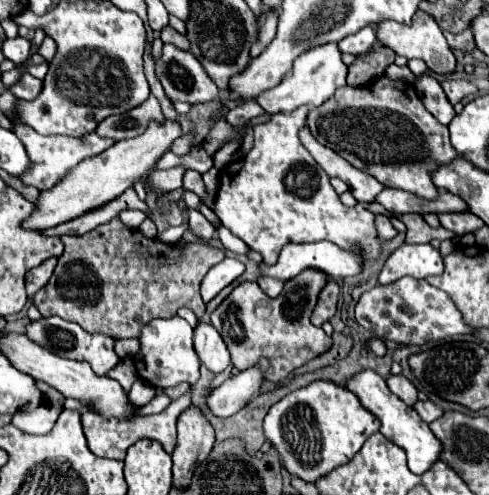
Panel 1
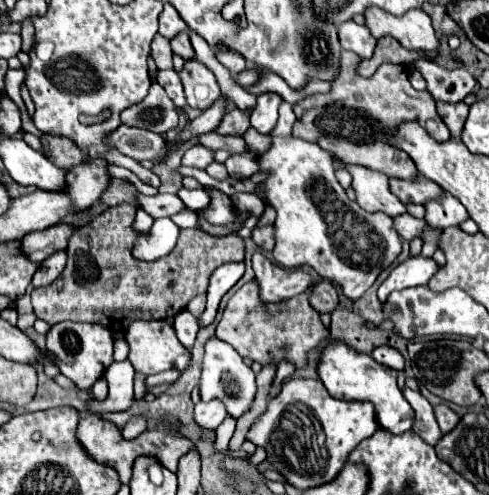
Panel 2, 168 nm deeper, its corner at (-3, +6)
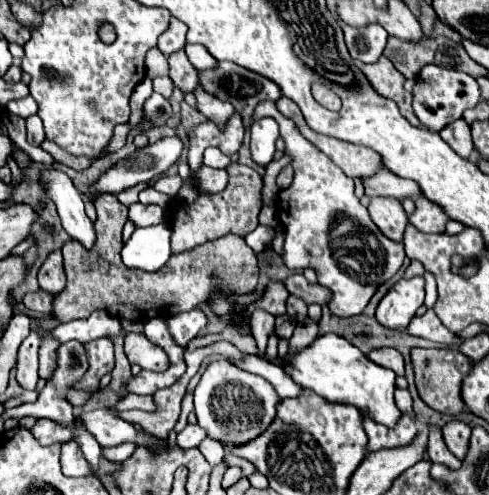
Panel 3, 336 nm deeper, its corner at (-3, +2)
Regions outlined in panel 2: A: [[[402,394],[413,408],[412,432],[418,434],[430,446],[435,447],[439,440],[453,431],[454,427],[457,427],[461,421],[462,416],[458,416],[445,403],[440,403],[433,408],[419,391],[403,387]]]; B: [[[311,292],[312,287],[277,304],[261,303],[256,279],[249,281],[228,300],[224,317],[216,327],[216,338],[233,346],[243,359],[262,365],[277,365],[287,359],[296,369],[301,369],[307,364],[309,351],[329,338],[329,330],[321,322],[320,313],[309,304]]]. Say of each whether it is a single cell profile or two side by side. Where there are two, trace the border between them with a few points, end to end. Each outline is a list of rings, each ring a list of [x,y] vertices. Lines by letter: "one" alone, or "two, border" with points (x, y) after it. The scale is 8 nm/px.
A: two, border (434, 408), (433, 413), (438, 427), (444, 434)
B: one

